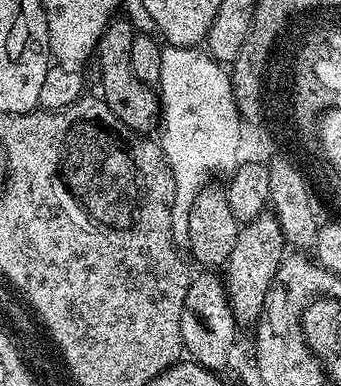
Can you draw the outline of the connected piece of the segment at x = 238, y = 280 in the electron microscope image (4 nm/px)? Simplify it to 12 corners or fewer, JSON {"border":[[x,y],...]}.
{"border":[[272,212],[238,228],[223,266],[238,326],[260,317],[286,256]]}

